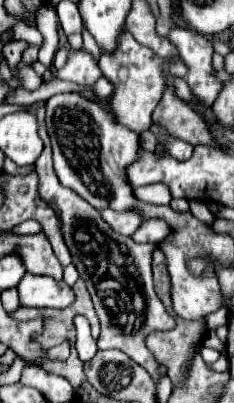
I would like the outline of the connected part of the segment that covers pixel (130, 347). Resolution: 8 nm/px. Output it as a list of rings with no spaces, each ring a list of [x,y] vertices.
[[[40,126],[40,138],[44,140],[44,152],[36,160],[36,174],[40,178],[38,196],[58,214],[62,230],[68,232],[72,262],[78,268],[80,278],[86,282],[94,308],[100,316],[102,332],[98,338],[98,348],[122,350],[142,368],[146,368],[156,382],[162,374],[166,374],[166,370],[158,362],[154,362],[150,350],[144,346],[144,336],[152,330],[172,330],[176,326],[176,320],[166,312],[160,298],[156,298],[152,286],[150,264],[152,252],[158,248],[158,244],[138,244],[132,238],[124,238],[110,230],[110,226],[100,218],[100,212],[96,208],[92,208],[84,198],[58,182],[52,162],[52,146],[44,126]]]

